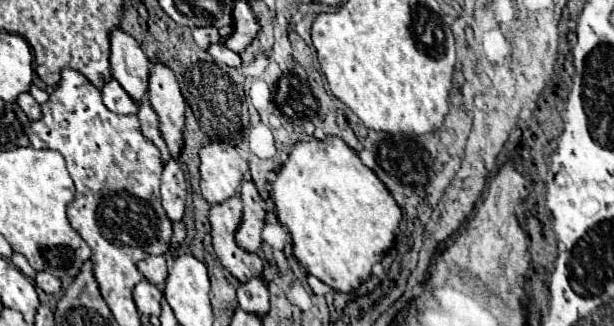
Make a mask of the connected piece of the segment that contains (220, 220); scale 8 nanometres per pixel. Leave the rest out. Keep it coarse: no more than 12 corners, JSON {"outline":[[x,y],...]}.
{"outline":[[239,195],[211,205],[215,253],[239,281],[269,281],[265,259],[235,245]]}

